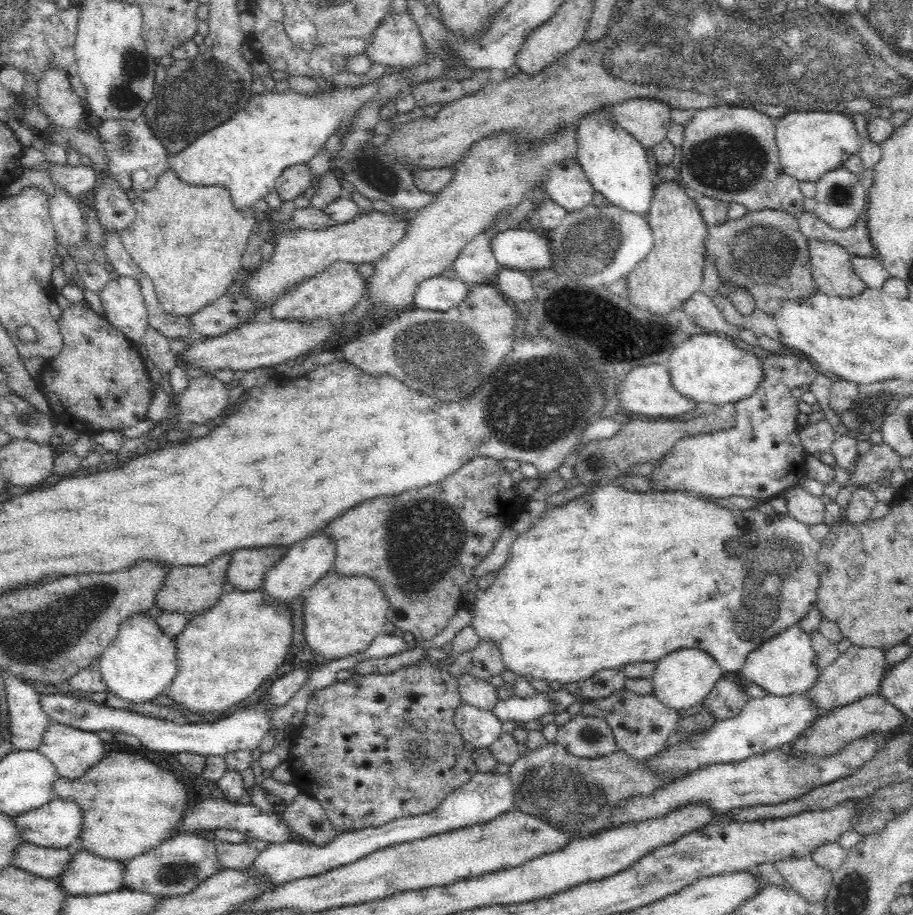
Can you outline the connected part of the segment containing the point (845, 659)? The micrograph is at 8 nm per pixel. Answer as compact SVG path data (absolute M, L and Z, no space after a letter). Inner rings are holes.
M851 644L838 658L820 671L818 682L808 690L812 703L827 712L836 707L849 705L855 700L874 693L886 672L886 650L882 647Z

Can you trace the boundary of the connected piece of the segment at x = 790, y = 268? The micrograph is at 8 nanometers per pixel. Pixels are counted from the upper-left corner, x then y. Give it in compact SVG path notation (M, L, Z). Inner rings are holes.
M764 209L749 211L738 219L728 219L717 223L716 226L707 225L706 240L704 240L704 252L706 258L710 257L718 269L720 283L738 285L748 289L755 298L756 308L773 316L776 307L788 299L807 301L809 296L816 290L811 273L808 239L799 230L798 216L790 213Z

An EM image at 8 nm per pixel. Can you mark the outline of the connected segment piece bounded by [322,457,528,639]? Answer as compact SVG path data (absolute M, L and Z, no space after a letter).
M477 457L438 484L407 490L396 496L372 498L345 510L322 530L336 542L332 570L336 575L368 575L388 599L390 622L404 632L412 632L416 639L435 637L465 605L462 590L472 578L476 566L488 556L503 529L515 521L517 513L524 512L528 497L518 494L510 474L494 458Z

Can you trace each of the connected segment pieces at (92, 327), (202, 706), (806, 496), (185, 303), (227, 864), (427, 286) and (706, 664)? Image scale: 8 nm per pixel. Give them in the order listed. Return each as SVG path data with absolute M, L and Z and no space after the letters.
M71 304L56 322L63 336L58 354L46 360L38 374L43 391L57 423L70 429L86 424L93 430L124 431L145 420L150 397L149 376L142 347L114 329L102 314L86 304Z
M262 588L256 590L232 589L217 600L207 611L194 615L188 624L174 637L178 673L166 693L174 700L174 705L182 705L182 710L209 716L225 712L230 706L248 698L268 679L287 658L292 642L294 622L288 603L268 603Z
M796 483L784 491L788 514L807 525L823 522L825 505L819 496L812 495Z
M171 168L158 177L153 188L138 192L137 195L132 201L133 207L136 209L136 218L130 227L119 231L119 235L131 259L142 269L142 272L146 274L147 278L150 278L153 282L154 290L156 291L156 295L158 295L158 301L160 301L160 307L166 313L191 315L198 312L203 306L214 302L218 297L226 294L229 286L233 284L237 272L242 269L240 258L244 254L246 246L248 246L248 238L250 238L252 226L258 221L254 217L255 209L253 207L238 209L232 203L230 192L224 186L191 186L191 184L181 181Z
M217 841L215 844L216 858L222 869L244 871L252 865L259 852L247 842Z
M441 275L424 279L416 288L412 308L447 311L464 300L470 285Z
M684 648L659 658L655 662L655 672L650 679L653 695L664 705L680 711L702 703L722 674L723 671L710 653L698 648Z

